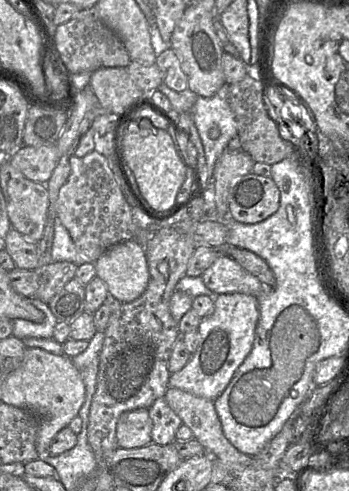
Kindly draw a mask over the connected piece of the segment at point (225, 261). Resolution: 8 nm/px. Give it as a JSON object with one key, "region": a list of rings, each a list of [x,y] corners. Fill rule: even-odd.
{"region":[[[227,255],[217,258],[201,278],[215,295],[242,293],[257,296],[265,288],[257,277]]]}

